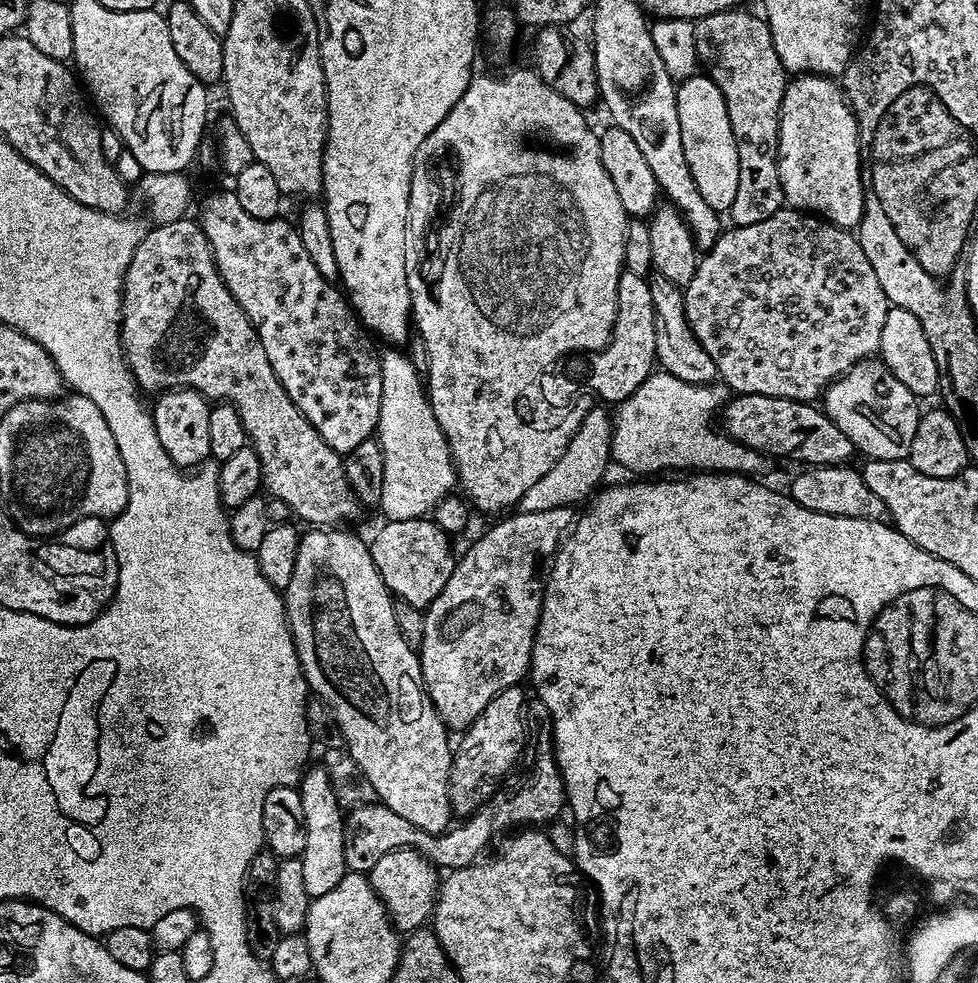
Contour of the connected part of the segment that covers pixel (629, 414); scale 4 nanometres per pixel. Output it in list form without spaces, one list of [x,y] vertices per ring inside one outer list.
[[[663,370],[653,371],[651,376],[630,394],[630,398],[620,401],[610,420],[612,429],[611,459],[616,460],[624,468],[636,472],[632,474],[660,474],[663,468],[684,468],[680,470],[711,470],[713,472],[739,472],[741,474],[760,474],[770,464],[769,457],[763,452],[747,448],[737,440],[712,432],[712,419],[717,419],[718,413],[726,403],[725,389],[716,388],[715,383],[691,384],[682,382],[682,378],[674,378],[674,374]]]

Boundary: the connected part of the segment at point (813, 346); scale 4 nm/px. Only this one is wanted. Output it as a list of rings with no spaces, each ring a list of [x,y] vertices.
[[[783,206],[776,213],[770,214],[762,221],[754,222],[745,228],[729,227],[721,231],[709,252],[699,257],[694,278],[683,285],[684,309],[686,318],[690,322],[690,330],[694,332],[702,350],[714,358],[719,379],[733,393],[749,396],[762,394],[763,396],[777,396],[787,400],[802,400],[816,402],[822,393],[838,376],[843,376],[853,364],[861,358],[872,358],[880,351],[882,325],[886,323],[886,314],[890,307],[886,294],[874,275],[874,266],[870,266],[870,258],[866,258],[866,250],[862,250],[859,239],[849,229],[840,228],[836,224],[829,224],[827,220],[806,212],[801,212],[791,206]]]

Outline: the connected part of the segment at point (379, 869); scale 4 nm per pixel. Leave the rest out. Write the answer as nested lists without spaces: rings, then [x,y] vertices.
[[[403,848],[390,854],[382,854],[382,858],[374,862],[374,866],[366,875],[378,898],[387,908],[388,916],[392,919],[397,932],[401,934],[415,932],[431,921],[438,895],[438,876],[436,880],[438,869],[415,848]]]

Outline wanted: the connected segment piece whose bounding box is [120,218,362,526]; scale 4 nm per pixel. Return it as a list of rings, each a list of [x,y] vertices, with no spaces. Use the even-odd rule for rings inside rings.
[[[195,219],[156,224],[145,231],[124,275],[120,344],[124,347],[128,367],[132,369],[137,385],[145,393],[192,388],[209,401],[233,404],[242,418],[248,443],[262,462],[263,487],[266,492],[268,488],[267,495],[286,502],[293,517],[301,516],[312,526],[340,526],[343,520],[359,518],[362,505],[354,490],[350,490],[350,482],[346,482],[341,453],[326,446],[318,430],[314,430],[298,406],[290,402],[290,394],[286,394],[282,382],[278,382],[274,366],[270,366],[270,358],[266,358],[266,350],[262,350],[254,326],[220,277],[210,242]]]

